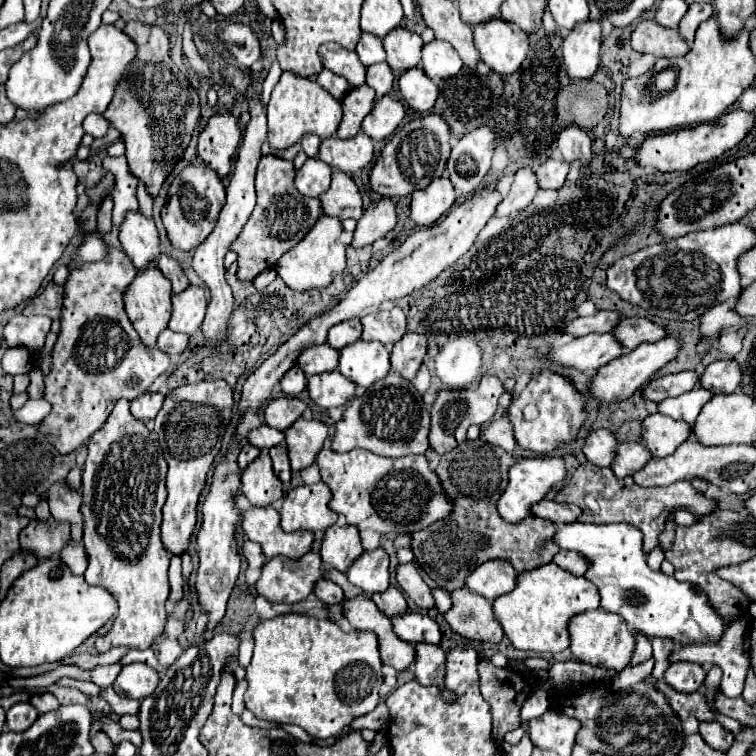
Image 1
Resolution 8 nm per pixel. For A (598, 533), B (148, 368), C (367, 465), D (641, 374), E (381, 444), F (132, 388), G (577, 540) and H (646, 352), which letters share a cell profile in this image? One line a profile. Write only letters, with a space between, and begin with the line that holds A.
A G
B F
C
D H
E

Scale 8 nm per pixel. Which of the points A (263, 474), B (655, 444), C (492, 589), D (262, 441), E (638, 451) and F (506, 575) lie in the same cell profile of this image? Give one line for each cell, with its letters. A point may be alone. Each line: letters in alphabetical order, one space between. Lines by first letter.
A
B
C F
D
E

